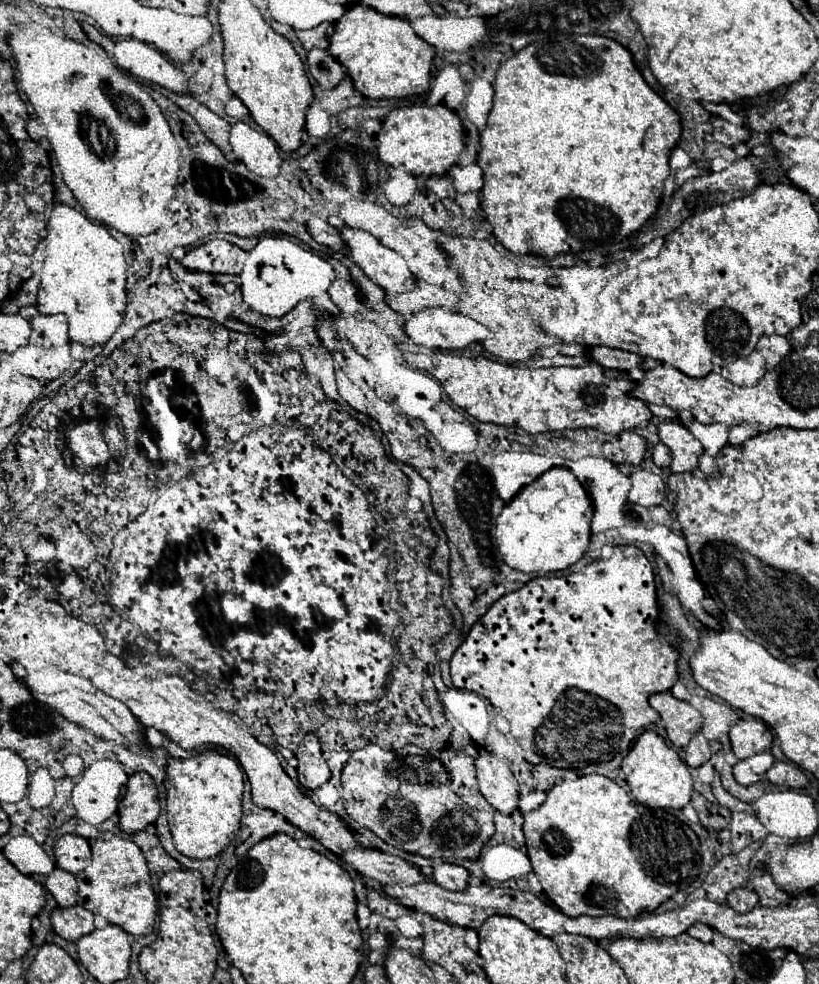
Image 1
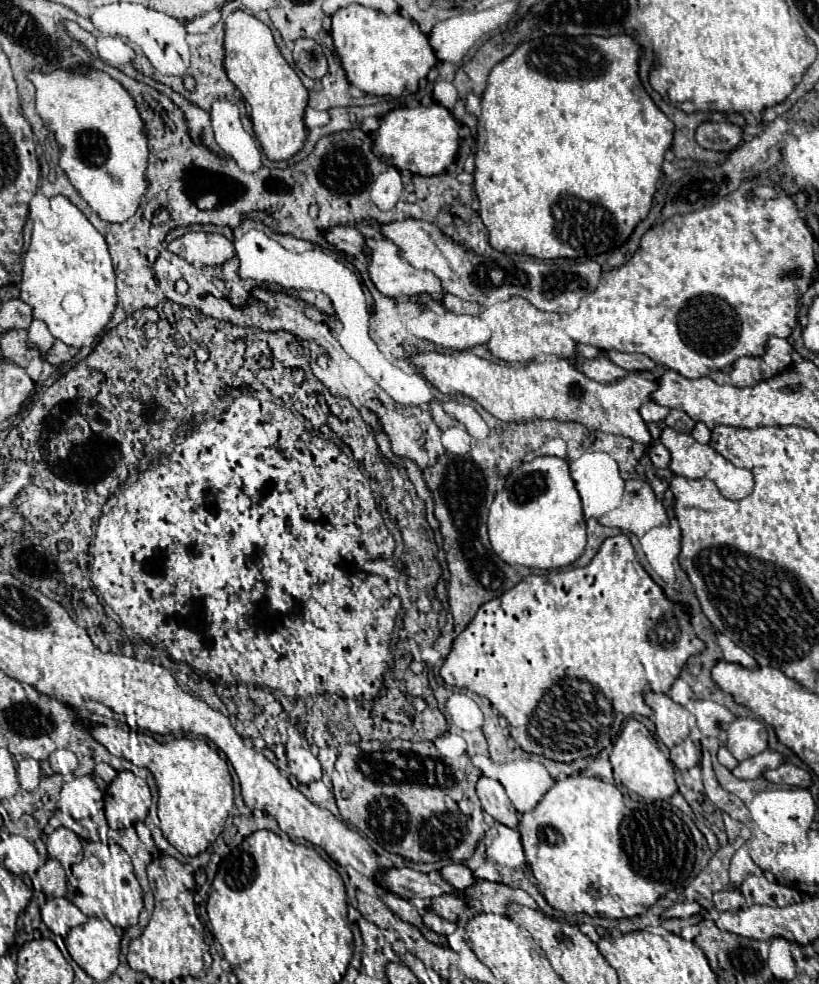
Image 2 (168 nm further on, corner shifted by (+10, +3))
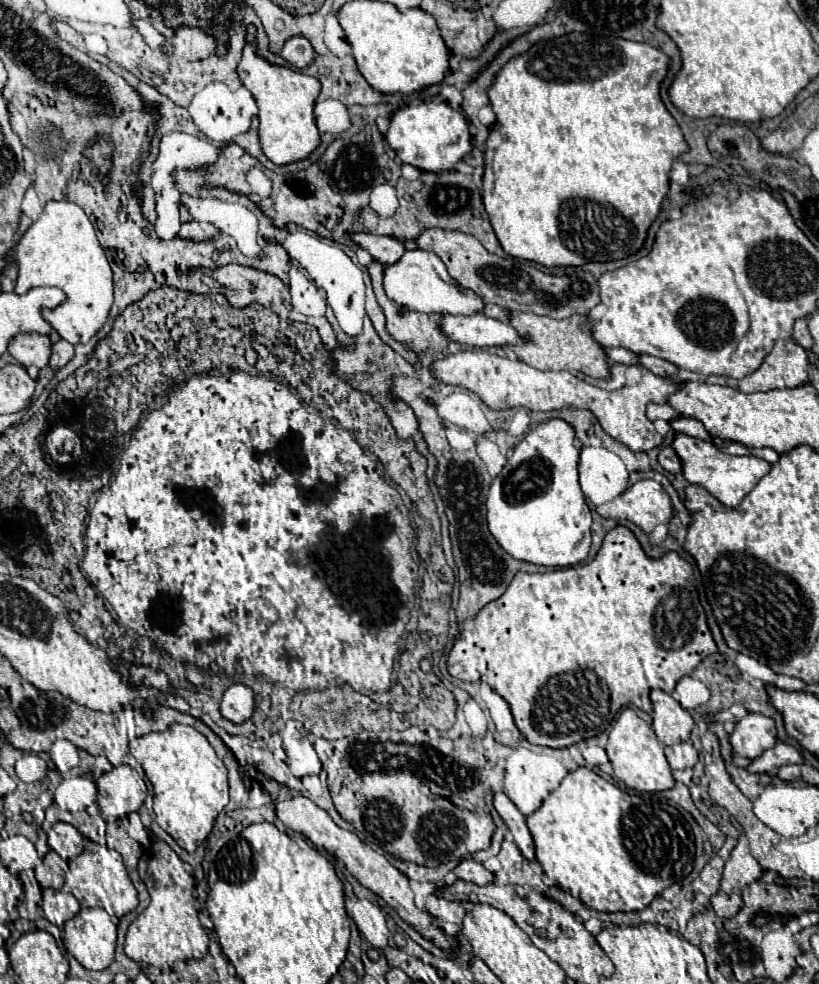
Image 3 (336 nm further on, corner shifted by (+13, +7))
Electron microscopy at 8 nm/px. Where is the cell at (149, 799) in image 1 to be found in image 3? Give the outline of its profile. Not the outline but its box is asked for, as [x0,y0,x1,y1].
[97,765,148,821]

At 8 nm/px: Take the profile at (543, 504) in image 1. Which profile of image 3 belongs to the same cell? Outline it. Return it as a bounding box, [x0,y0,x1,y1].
[487,419,593,567]

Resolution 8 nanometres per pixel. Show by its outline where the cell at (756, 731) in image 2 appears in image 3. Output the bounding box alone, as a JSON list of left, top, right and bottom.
[731,713,777,759]

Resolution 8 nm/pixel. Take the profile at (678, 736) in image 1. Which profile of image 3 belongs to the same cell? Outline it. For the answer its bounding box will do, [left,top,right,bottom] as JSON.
[651,689,693,745]

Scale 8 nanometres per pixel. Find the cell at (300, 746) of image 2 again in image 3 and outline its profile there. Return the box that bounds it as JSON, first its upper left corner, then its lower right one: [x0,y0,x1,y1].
[283,721,321,777]

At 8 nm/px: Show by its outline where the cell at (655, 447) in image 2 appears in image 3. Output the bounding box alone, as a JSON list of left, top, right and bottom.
[659,447,683,473]

